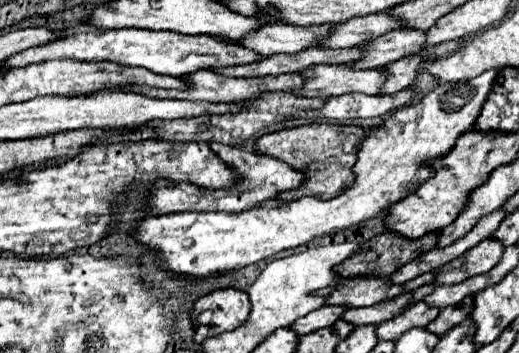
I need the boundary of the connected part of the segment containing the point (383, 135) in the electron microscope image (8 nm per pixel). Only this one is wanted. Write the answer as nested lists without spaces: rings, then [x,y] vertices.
[[[491,70],[471,80],[439,84],[421,102],[399,108],[383,126],[375,128],[371,136],[367,136],[355,162],[355,184],[333,200],[323,202],[305,196],[295,202],[263,202],[257,208],[239,214],[183,212],[147,216],[137,228],[137,240],[161,254],[163,268],[177,274],[211,276],[217,272],[245,268],[287,248],[307,244],[315,238],[375,218],[407,194],[415,192],[435,174],[435,168],[429,162],[447,156],[457,138],[473,128],[495,76],[497,70]]]

